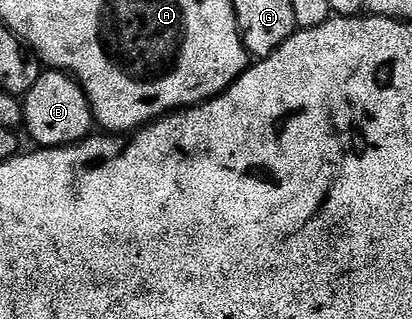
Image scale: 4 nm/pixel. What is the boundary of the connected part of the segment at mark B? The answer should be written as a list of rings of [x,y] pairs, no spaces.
[[[59,70],[41,71],[38,82],[23,97],[24,122],[32,135],[33,145],[40,148],[65,148],[67,144],[79,144],[94,132],[92,107],[86,98],[83,87],[74,77]]]

